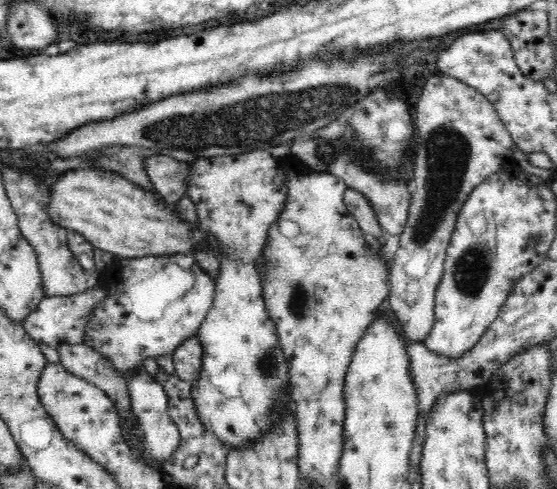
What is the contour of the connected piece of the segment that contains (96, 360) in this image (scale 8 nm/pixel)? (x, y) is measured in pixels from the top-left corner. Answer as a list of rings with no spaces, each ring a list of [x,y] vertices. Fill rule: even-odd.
[[[85,342],[64,343],[57,346],[56,349],[60,355],[60,364],[69,373],[102,389],[105,395],[114,401],[120,418],[127,424],[136,422],[134,415],[130,413],[130,393],[127,380],[115,370],[115,366],[109,362],[109,358]]]

